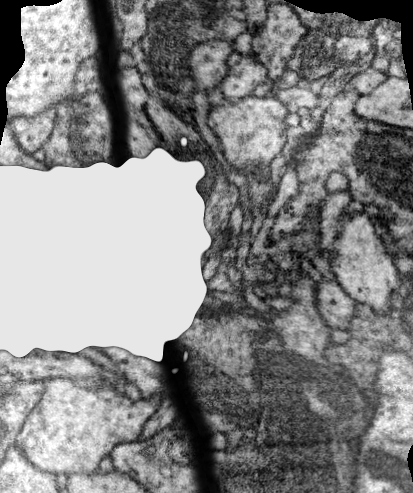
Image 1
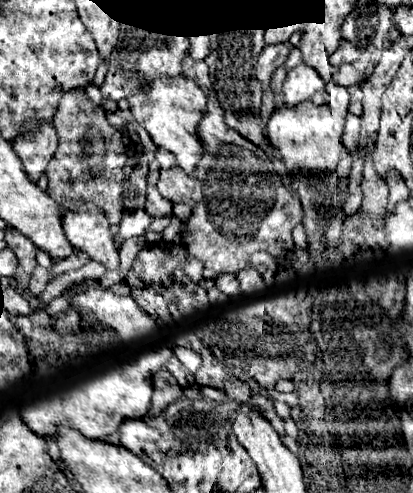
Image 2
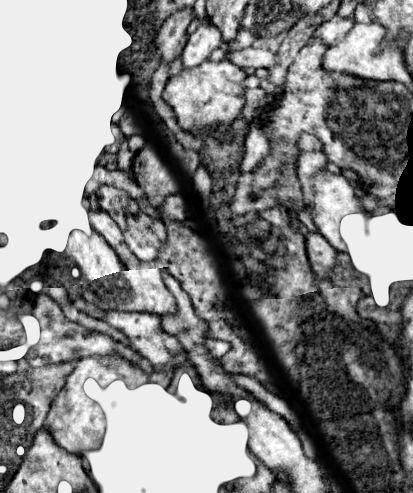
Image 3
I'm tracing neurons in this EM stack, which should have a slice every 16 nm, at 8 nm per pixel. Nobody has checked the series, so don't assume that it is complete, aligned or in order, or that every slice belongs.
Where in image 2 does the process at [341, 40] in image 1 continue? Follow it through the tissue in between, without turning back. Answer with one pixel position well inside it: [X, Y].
[407, 22]

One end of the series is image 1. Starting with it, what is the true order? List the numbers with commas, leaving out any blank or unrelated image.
1, 3, 2

